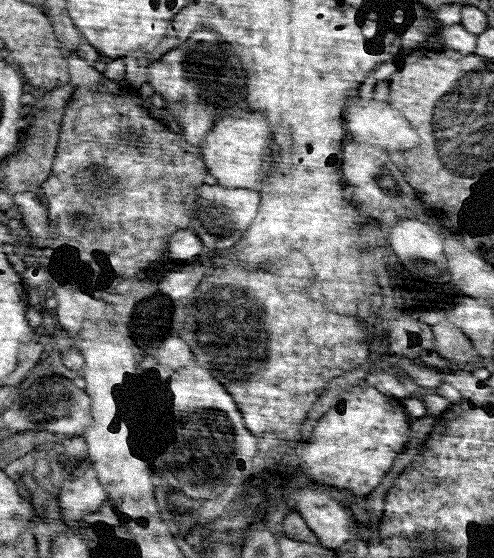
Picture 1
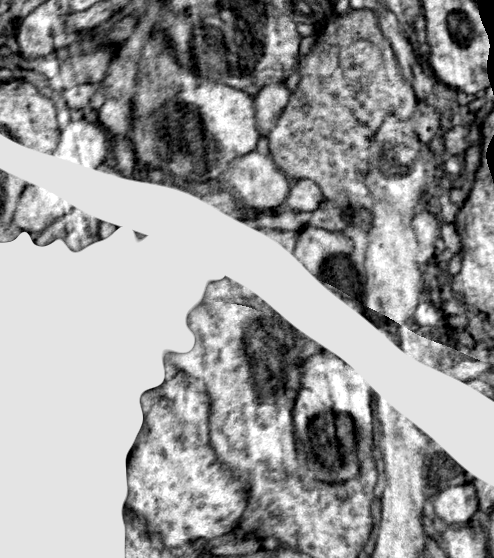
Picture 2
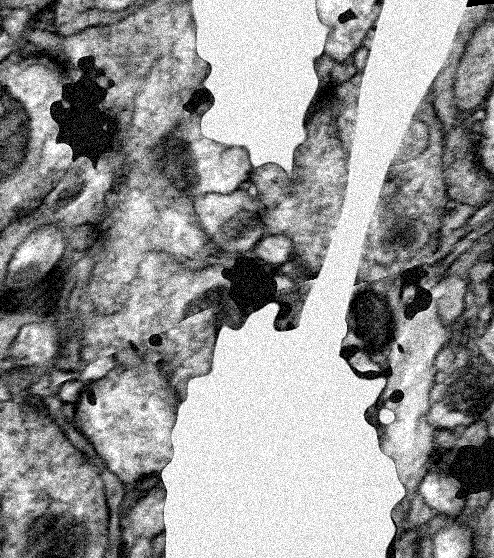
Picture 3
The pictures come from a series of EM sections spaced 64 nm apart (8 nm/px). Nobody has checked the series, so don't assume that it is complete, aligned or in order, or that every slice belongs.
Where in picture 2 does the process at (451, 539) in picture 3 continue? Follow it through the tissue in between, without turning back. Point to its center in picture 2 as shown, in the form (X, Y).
(465, 543)

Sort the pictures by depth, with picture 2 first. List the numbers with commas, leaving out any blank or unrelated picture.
2, 3, 1

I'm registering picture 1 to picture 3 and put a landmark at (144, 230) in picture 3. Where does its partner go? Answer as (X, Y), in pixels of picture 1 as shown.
(307, 227)

